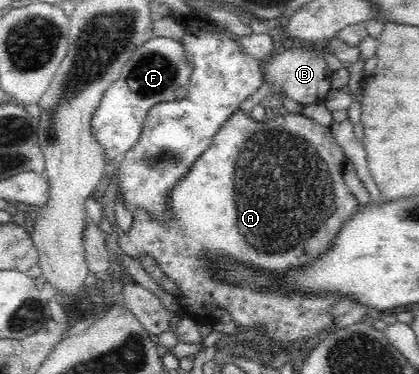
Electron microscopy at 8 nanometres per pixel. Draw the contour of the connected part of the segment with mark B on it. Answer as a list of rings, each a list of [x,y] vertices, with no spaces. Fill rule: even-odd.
[[[294,47],[284,50],[276,57],[266,60],[264,82],[271,81],[270,93],[285,92],[285,95],[300,104],[322,103],[331,89],[332,71],[328,69],[323,57],[324,49]]]

